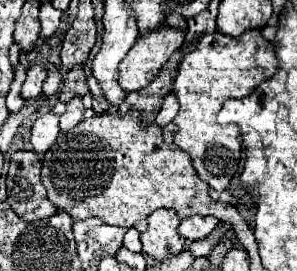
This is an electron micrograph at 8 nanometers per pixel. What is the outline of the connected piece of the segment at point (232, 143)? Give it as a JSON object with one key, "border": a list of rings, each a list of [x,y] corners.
{"border":[[[245,30],[241,36],[225,36],[221,32],[207,34],[199,40],[195,50],[185,54],[173,82],[173,94],[179,102],[179,112],[173,118],[177,132],[175,144],[189,154],[197,176],[215,190],[225,190],[237,172],[241,156],[241,134],[235,126],[219,126],[217,112],[227,98],[245,98],[263,80],[277,70],[273,44],[267,42],[259,30]]]}

